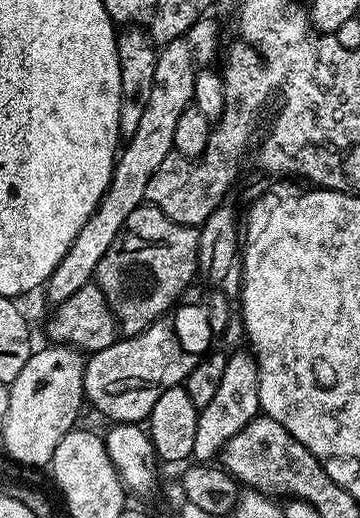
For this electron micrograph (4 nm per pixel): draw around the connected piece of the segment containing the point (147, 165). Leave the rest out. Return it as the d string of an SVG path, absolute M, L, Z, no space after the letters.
M200 18L179 39L170 40L158 49L157 71L153 74L153 91L149 93L149 102L145 102L145 114L141 117L135 133L122 145L115 161L115 168L111 171L111 181L105 194L100 198L99 205L95 207L93 214L85 222L85 226L81 226L65 258L61 258L61 262L47 280L45 293L47 292L52 305L65 302L69 294L77 294L81 286L92 283L97 270L97 262L101 262L105 250L113 246L129 214L133 214L133 210L137 210L146 201L149 178L175 147L173 130L177 130L177 118L181 118L181 114L195 99L195 73L197 71L195 60L211 62L215 51L217 51L216 56L220 51L219 28L213 21L207 19Z

